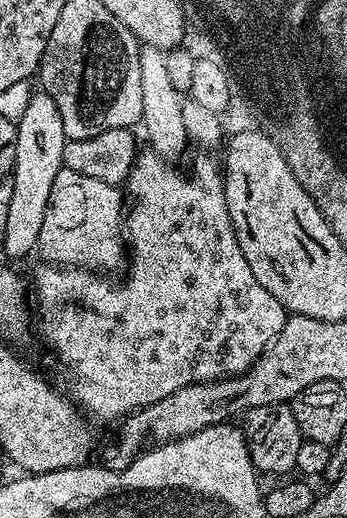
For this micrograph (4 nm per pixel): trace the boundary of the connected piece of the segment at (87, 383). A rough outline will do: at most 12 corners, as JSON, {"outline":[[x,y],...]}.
{"outline":[[152,150],[120,284],[40,263],[37,324],[88,417],[239,376],[287,309],[223,169]]}

